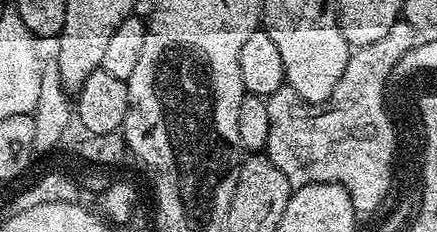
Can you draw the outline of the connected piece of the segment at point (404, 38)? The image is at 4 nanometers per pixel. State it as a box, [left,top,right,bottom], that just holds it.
[263,20,418,216]

